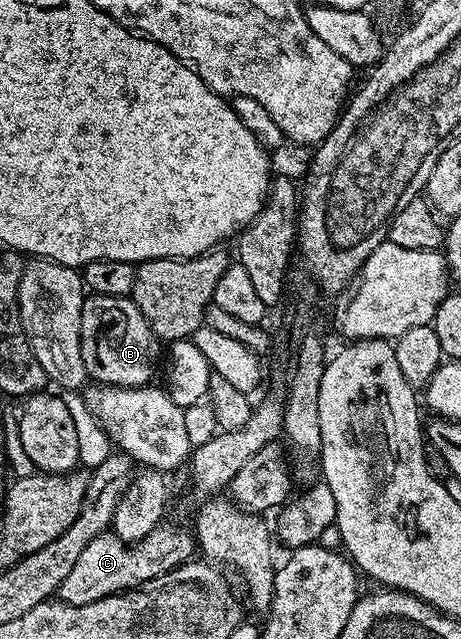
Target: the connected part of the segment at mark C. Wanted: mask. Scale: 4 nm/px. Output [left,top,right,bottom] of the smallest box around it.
[57,523,197,605]

